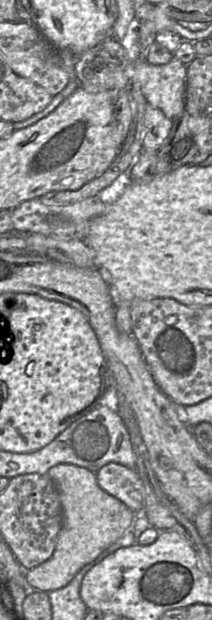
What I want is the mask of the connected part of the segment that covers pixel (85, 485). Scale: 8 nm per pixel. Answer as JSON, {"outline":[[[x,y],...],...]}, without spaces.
{"outline":[[[74,464],[51,467],[48,476],[59,493],[62,525],[52,556],[38,566],[25,571],[25,579],[34,589],[43,592],[66,586],[86,564],[96,559],[117,541],[132,525],[135,513],[123,502],[105,492],[98,484],[96,473]]]}

